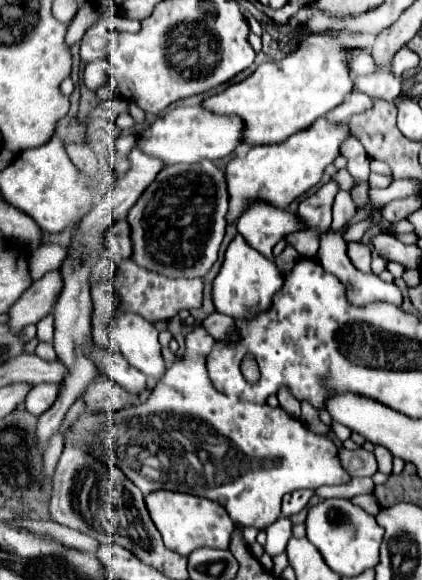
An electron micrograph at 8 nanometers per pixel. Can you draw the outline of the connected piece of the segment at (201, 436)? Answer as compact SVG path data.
M197 326L185 340L181 362L173 364L167 370L165 378L157 382L145 404L123 408L111 414L81 414L73 428L67 432L65 442L85 444L85 448L89 448L93 456L109 466L121 468L123 474L143 494L165 488L217 500L229 512L235 524L253 526L259 530L267 528L279 518L283 494L299 488L319 488L323 484L347 482L349 474L341 468L337 446L329 436L319 436L311 432L301 420L291 418L281 406L261 406L215 390L207 372L207 354L213 350L213 346L215 340L201 326Z

